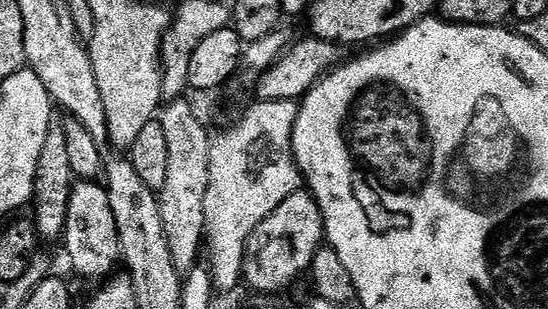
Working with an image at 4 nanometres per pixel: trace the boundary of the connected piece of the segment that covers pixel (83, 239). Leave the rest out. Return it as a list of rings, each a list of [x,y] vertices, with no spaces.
[[[76,180],[71,187],[69,195],[69,215],[65,223],[65,231],[61,238],[62,244],[67,244],[67,257],[71,265],[83,277],[95,281],[98,277],[107,279],[116,272],[115,264],[121,261],[121,250],[119,248],[119,232],[117,231],[117,219],[113,219],[113,207],[109,207],[109,195],[106,188],[98,180],[84,181]]]

